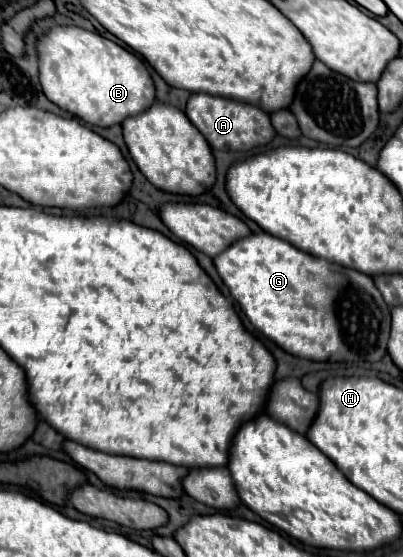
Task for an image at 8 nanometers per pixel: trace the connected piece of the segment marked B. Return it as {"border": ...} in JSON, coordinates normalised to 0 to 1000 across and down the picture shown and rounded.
{"border":[[[169,43],[124,47],[89,75],[94,140],[124,183],[233,226],[283,226],[352,201],[387,172],[357,111],[298,79]]]}

